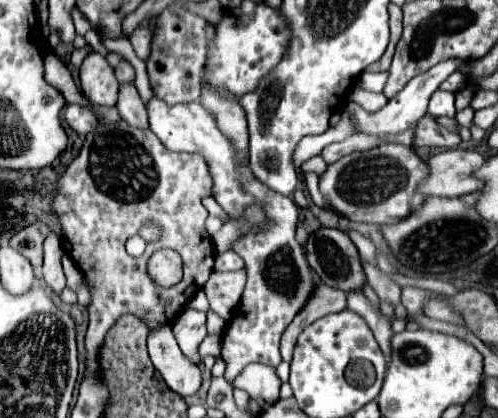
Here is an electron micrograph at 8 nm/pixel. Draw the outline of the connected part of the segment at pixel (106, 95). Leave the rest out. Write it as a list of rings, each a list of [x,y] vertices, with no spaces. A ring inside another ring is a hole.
[[[91,52],[81,64],[81,90],[85,98],[97,106],[115,106],[117,102],[117,78],[107,60]]]

